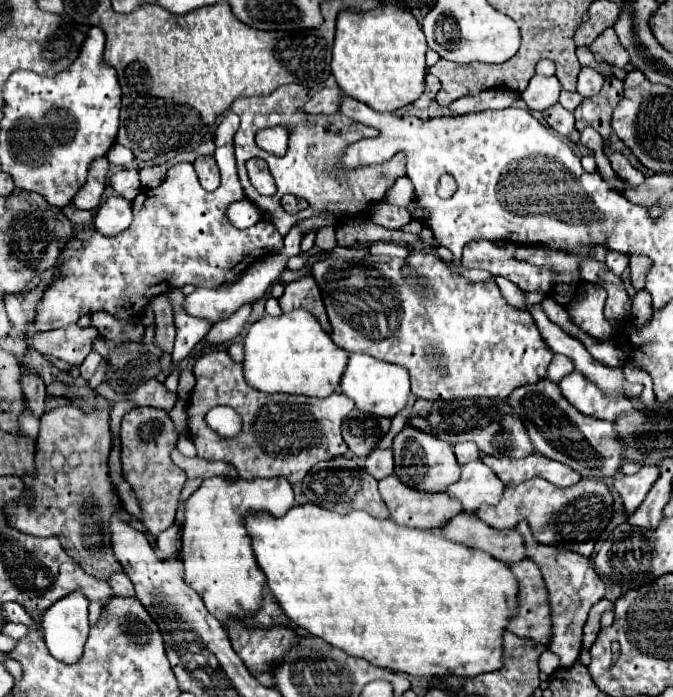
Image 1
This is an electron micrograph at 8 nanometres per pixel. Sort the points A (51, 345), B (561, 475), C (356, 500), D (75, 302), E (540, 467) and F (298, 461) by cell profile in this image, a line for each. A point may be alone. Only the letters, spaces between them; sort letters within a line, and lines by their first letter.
A
B E
C
D
F

